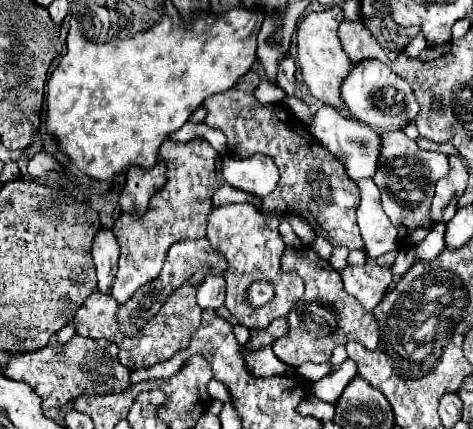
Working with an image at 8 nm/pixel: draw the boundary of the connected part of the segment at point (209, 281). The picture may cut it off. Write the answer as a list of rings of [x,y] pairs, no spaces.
[[[206,276],[198,286],[198,306],[218,310],[224,306],[224,278],[222,276]]]

